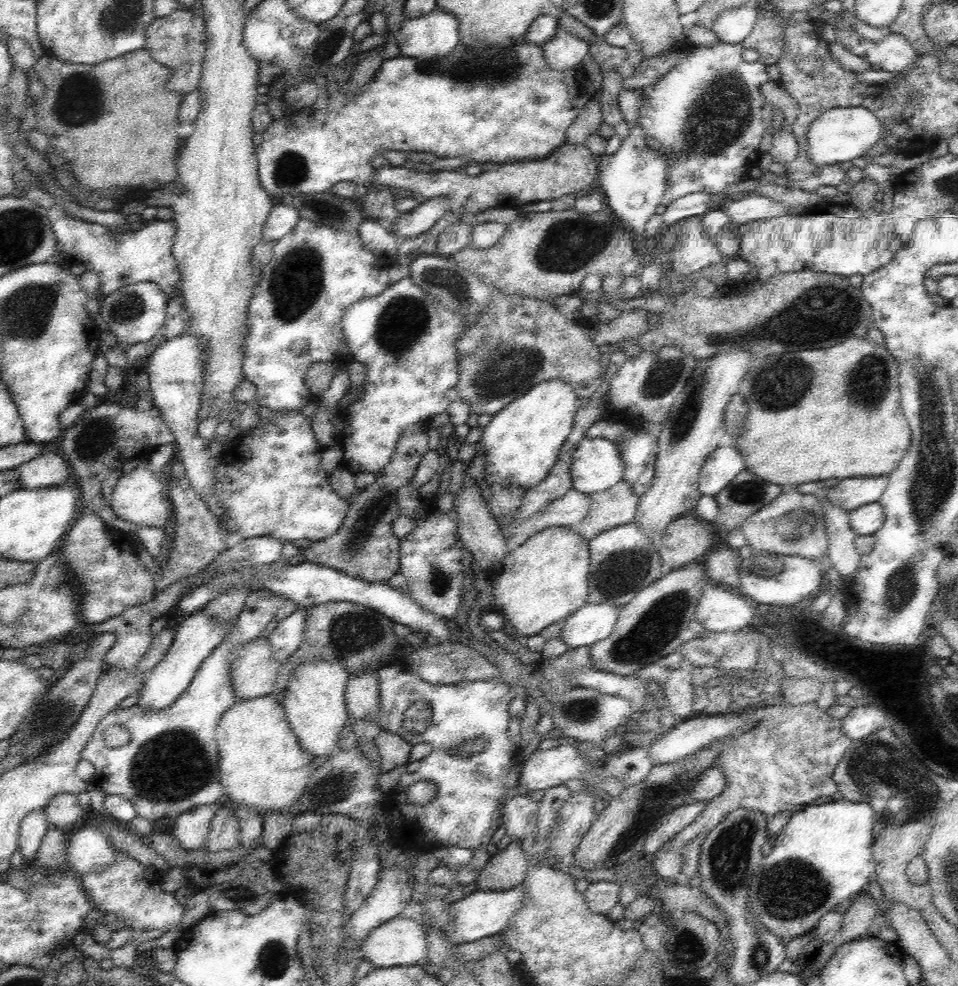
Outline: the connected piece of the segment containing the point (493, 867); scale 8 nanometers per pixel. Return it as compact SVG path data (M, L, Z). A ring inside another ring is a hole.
M513 840L505 850L492 855L474 882L477 891L506 892L521 885L528 874L528 856L523 843Z

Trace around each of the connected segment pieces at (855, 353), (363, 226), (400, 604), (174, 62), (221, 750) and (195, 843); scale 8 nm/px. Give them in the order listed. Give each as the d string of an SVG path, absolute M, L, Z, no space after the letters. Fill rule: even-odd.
M852 338L842 344L824 350L802 350L802 352L784 352L772 354L762 358L751 358L751 368L741 381L739 393L749 407L748 417L744 422L740 434L734 442L742 457L744 457L745 470L759 476L761 480L778 484L806 484L806 482L820 482L828 478L854 478L890 476L891 472L900 464L902 458L912 442L912 430L902 414L900 408L899 392L899 364L888 352L885 345L872 343L868 338Z
M365 219L357 228L362 247L374 255L389 254L395 256L399 238L390 232L387 226L378 220Z
M308 560L297 565L286 565L283 569L276 569L264 575L260 587L273 590L281 598L287 598L295 602L300 609L310 608L310 606L324 604L328 601L340 602L340 600L343 600L344 602L361 604L376 610L393 620L394 623L408 626L412 631L420 631L424 635L434 635L438 643L444 644L452 640L449 628L446 627L446 620L420 608L406 591L390 587L387 582L366 583L360 579L342 574L342 572L338 572L333 568L320 566Z
M174 10L170 16L156 20L147 28L145 48L156 62L170 69L166 88L178 92L192 92L198 88L204 50L206 50L206 27L204 18L195 16L190 10Z
M274 694L237 700L221 716L215 739L219 779L229 804L246 806L262 816L270 813L287 816L317 769L317 766L310 765L316 756L301 748L286 720L283 703L276 702Z
M203 805L180 813L173 822L173 835L184 850L202 850L206 846L211 822L217 813L216 805Z

